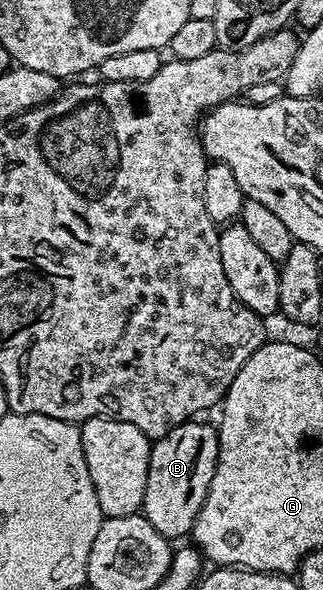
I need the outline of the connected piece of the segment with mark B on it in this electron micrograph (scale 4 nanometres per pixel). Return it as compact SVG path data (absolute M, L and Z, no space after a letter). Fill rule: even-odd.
M191 418L174 425L173 430L164 434L159 440L153 441L150 449L150 465L148 466L148 486L144 490L142 512L160 535L167 538L182 536L191 531L202 502L208 494L208 486L212 482L212 474L218 465L218 429L212 423L205 424L205 419Z

